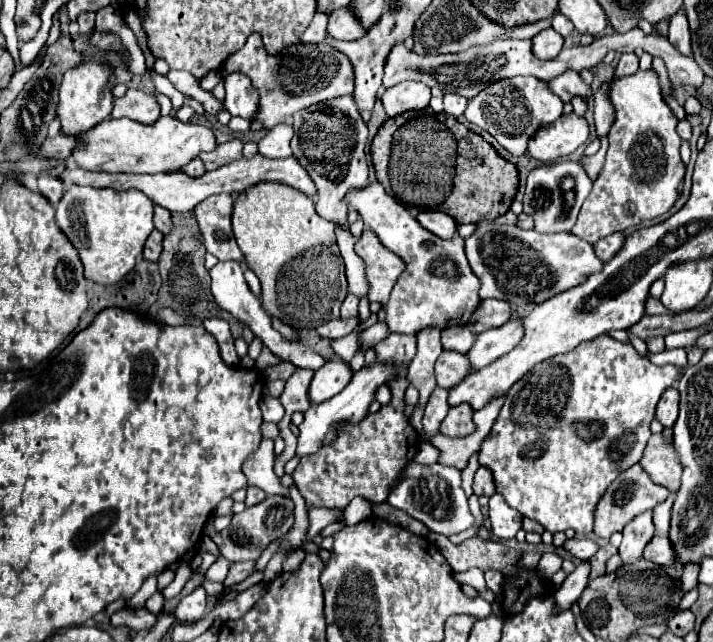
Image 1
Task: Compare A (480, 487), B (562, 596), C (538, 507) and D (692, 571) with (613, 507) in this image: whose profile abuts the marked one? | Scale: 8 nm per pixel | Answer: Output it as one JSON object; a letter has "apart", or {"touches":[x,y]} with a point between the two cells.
{"A":"apart","B":"apart","C":{"touches":[606,491]},"D":"apart"}

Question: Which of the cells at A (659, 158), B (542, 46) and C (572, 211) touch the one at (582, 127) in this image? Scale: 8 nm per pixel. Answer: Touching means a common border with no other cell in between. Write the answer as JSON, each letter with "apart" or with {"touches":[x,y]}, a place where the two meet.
{"A":"apart","B":"apart","C":{"touches":[557,160]}}

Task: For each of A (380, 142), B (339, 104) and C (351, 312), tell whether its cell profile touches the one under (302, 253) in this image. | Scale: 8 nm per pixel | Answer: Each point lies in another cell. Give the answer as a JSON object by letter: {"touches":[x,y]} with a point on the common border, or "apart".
{"A":"apart","B":{"touches":[322,215]},"C":{"touches":[341,304]}}

